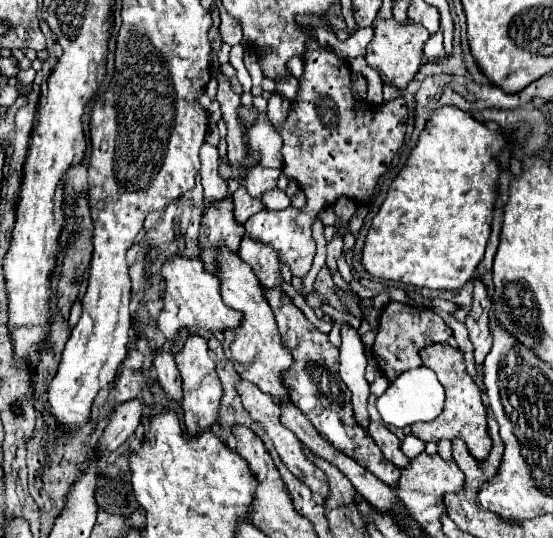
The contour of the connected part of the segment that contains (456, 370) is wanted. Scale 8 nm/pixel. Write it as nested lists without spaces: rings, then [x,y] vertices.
[[[431,344],[431,346],[425,346],[419,352],[419,356],[423,360],[423,366],[431,368],[437,374],[441,386],[445,388],[445,406],[443,406],[443,412],[435,420],[425,422],[425,424],[415,424],[411,428],[413,436],[421,438],[423,442],[437,442],[441,438],[453,440],[455,436],[459,436],[467,442],[469,452],[477,460],[485,460],[487,454],[491,452],[491,438],[487,432],[487,410],[481,402],[481,388],[465,370],[465,360],[463,360],[461,350],[449,344]]]

